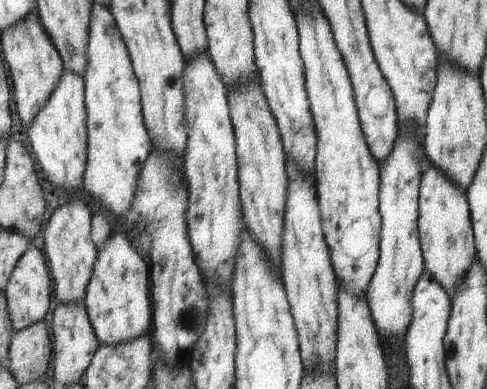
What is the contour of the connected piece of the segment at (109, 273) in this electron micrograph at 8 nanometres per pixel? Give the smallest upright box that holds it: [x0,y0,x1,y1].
[85,234,152,346]

